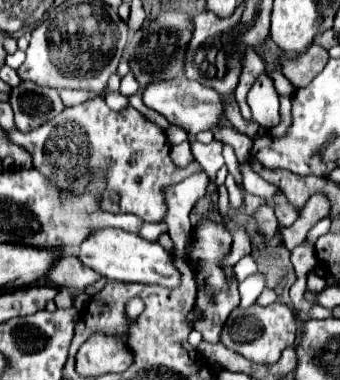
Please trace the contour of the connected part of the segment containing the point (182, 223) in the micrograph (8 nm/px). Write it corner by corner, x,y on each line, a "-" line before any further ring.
201,171
189,175
187,181
167,187
164,192
168,210
163,222
167,224
169,234
172,234
176,255
184,260
191,250
189,211
195,201
207,193
209,181
209,175

